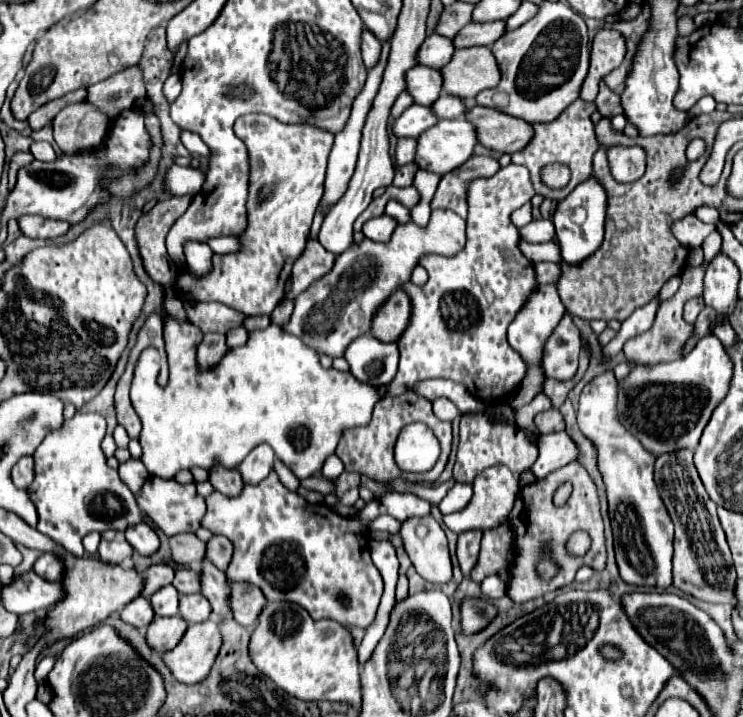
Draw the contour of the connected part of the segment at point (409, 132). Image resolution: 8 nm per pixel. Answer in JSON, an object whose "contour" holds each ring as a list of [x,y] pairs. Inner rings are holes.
{"contour":[[[413,104],[393,122],[393,134],[397,138],[417,138],[423,130],[431,128],[437,118],[431,114],[431,108]]]}

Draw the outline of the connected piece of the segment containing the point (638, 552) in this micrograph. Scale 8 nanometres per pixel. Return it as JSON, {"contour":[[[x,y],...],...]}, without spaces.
{"contour":[[[605,372],[597,378],[593,378],[581,392],[579,398],[579,412],[577,412],[577,424],[585,438],[593,442],[597,448],[597,466],[605,482],[607,490],[607,502],[609,502],[609,518],[613,526],[613,538],[615,538],[615,554],[617,554],[617,566],[621,572],[621,578],[627,584],[637,586],[655,586],[655,588],[669,588],[671,584],[671,556],[673,556],[673,522],[667,514],[667,508],[659,496],[657,484],[653,480],[653,464],[657,456],[643,448],[643,444],[627,432],[617,422],[617,380],[613,372]]]}

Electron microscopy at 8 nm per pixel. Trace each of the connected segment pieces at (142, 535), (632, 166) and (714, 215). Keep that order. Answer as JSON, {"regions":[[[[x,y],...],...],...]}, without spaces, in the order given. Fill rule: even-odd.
{"regions":[[[[141,522],[141,524],[135,524],[135,526],[129,526],[125,530],[125,540],[133,546],[135,552],[139,552],[141,556],[151,556],[153,552],[157,552],[159,548],[159,538],[155,534],[155,530]]],[[[613,146],[607,156],[611,174],[618,182],[633,182],[645,172],[645,152],[639,146]]],[[[701,206],[701,208],[697,208],[697,210],[695,210],[695,216],[697,216],[699,220],[703,220],[703,222],[711,222],[711,224],[721,222],[719,212],[717,212],[715,208],[709,208],[709,206]]]]}

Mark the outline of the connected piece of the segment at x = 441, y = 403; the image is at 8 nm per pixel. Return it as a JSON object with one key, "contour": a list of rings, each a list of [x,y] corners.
{"contour":[[[447,398],[433,400],[433,412],[437,414],[437,418],[447,420],[447,422],[451,422],[451,420],[457,418],[457,416],[461,416],[461,412],[457,410],[457,406],[455,406],[451,400],[447,400]]]}

